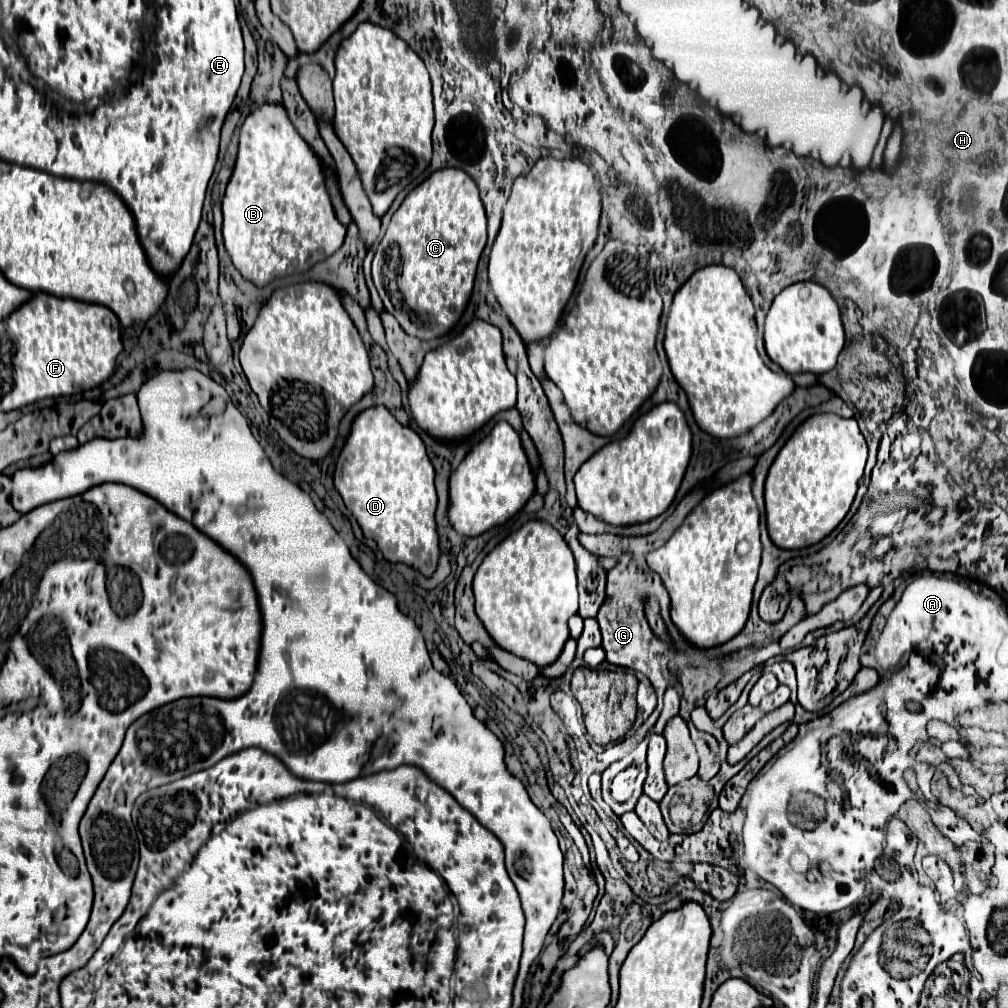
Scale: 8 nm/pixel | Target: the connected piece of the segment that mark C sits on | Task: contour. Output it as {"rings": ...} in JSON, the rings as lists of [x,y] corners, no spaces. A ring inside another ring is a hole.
{"rings":[[[440,169],[432,173],[424,183],[420,183],[414,191],[406,195],[398,211],[392,215],[392,221],[378,249],[388,249],[390,245],[396,245],[400,249],[402,269],[396,283],[402,295],[402,303],[394,305],[388,299],[388,293],[382,289],[386,311],[392,313],[402,325],[402,329],[412,337],[418,337],[424,341],[442,337],[460,319],[470,299],[474,277],[476,277],[476,265],[486,245],[486,215],[484,215],[484,207],[482,207],[474,179],[462,169]]]}

